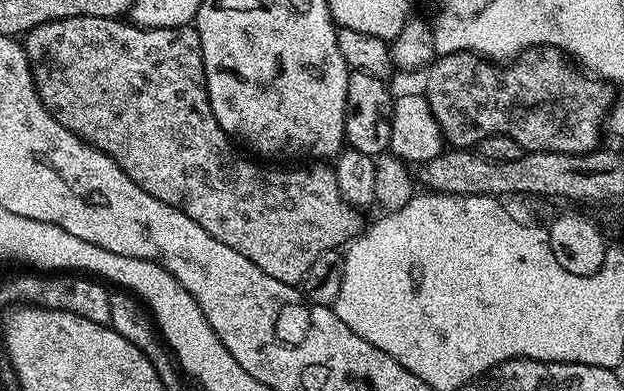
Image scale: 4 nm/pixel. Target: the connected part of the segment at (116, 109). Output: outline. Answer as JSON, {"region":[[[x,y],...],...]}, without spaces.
{"region":[[[69,16],[65,20],[53,20],[41,24],[37,28],[28,30],[22,39],[21,45],[27,54],[27,59],[33,72],[33,80],[41,100],[47,111],[60,122],[69,132],[73,132],[83,142],[88,142],[95,149],[105,152],[124,172],[149,196],[157,196],[165,204],[185,212],[189,220],[197,220],[209,236],[221,240],[233,252],[241,252],[245,260],[253,260],[261,272],[273,276],[273,280],[290,282],[292,284],[302,283],[305,272],[309,272],[309,264],[321,256],[326,250],[339,250],[346,247],[348,243],[359,237],[361,225],[359,226],[360,211],[350,206],[341,196],[341,188],[337,188],[337,176],[334,169],[327,164],[311,164],[308,170],[270,170],[267,166],[258,166],[247,158],[231,151],[232,139],[217,124],[217,116],[213,116],[213,108],[209,104],[209,92],[205,80],[205,68],[203,67],[203,56],[199,49],[199,33],[194,25],[174,26],[173,28],[145,28],[136,26],[127,20],[119,18],[102,18],[101,16]]]}

